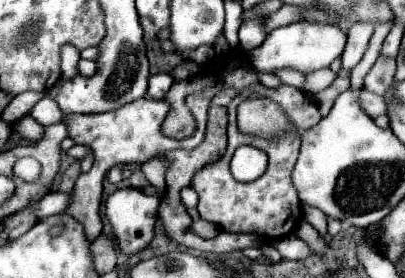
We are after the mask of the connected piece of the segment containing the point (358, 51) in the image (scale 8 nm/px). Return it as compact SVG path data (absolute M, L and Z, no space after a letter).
M358 21L350 26L344 54L342 54L342 66L344 68L352 70L362 60L373 32L374 23L371 22Z

